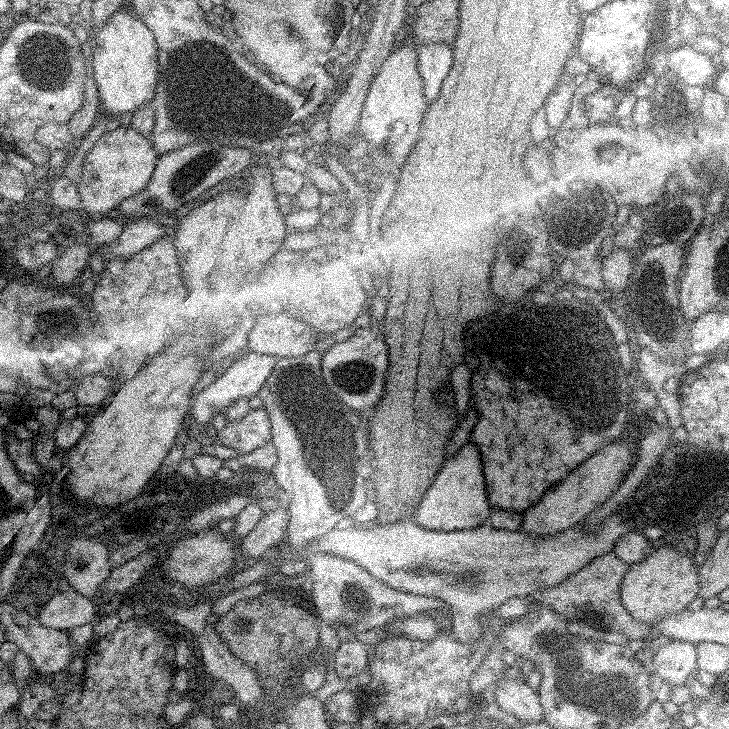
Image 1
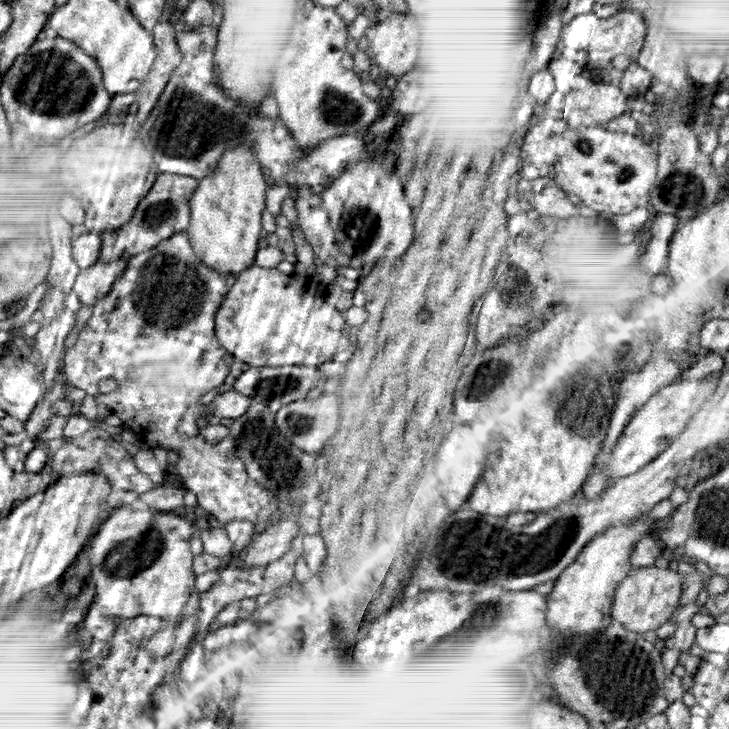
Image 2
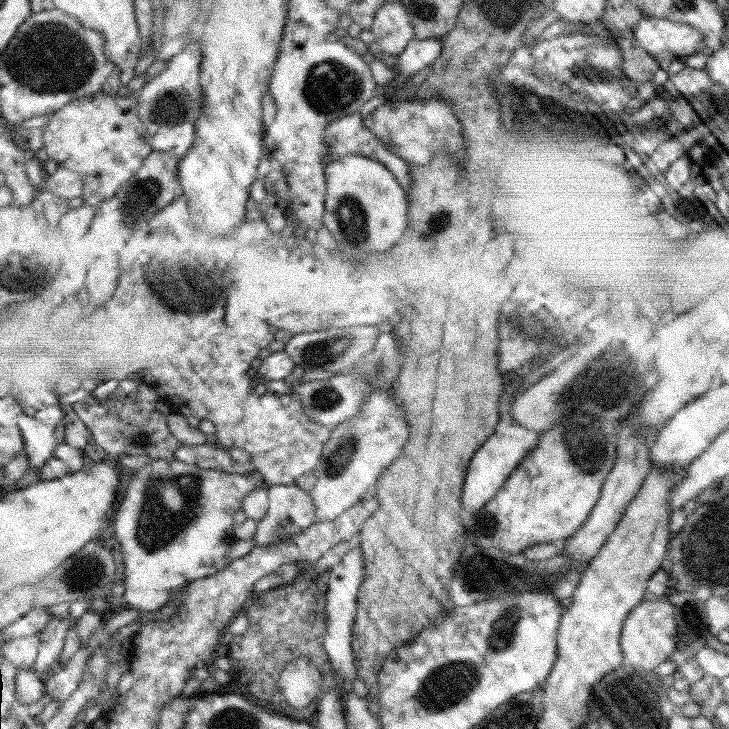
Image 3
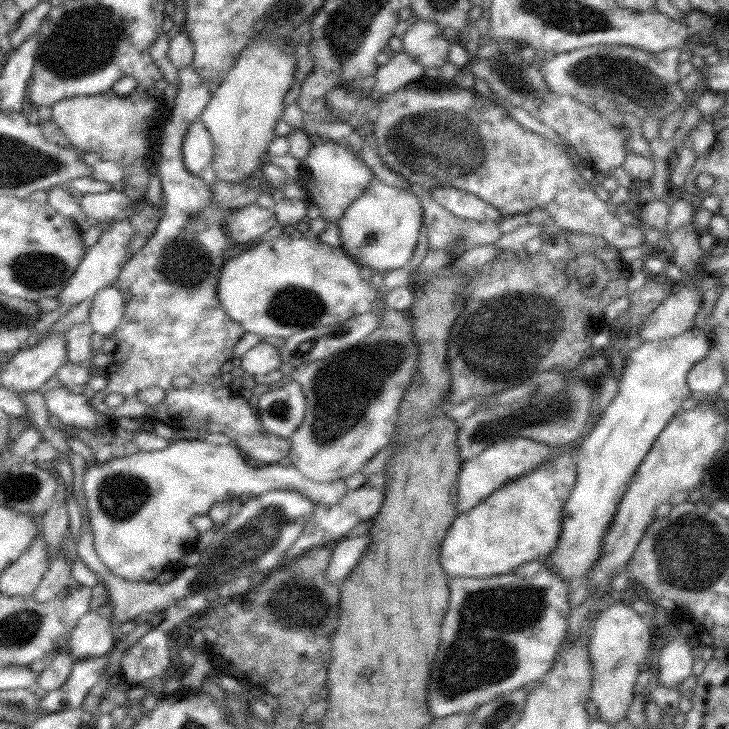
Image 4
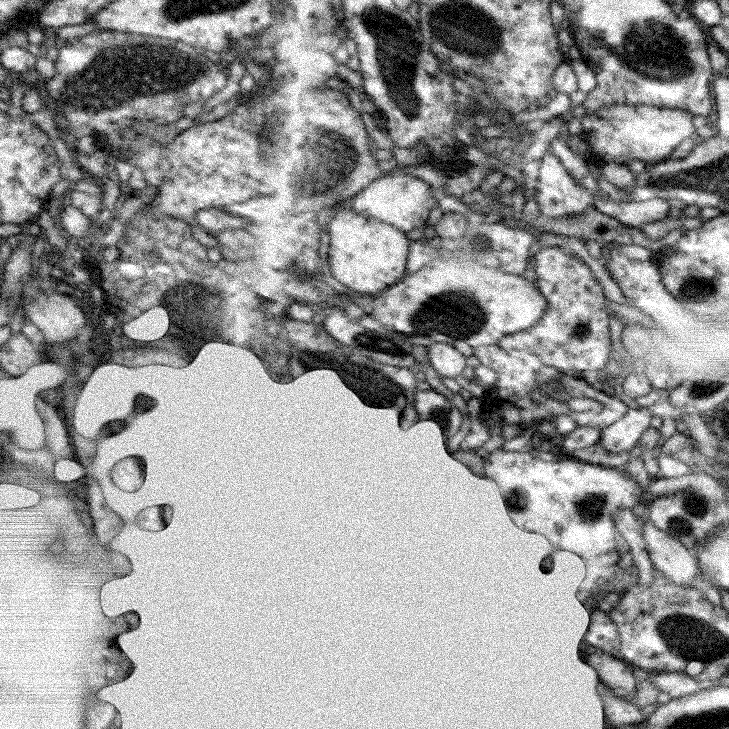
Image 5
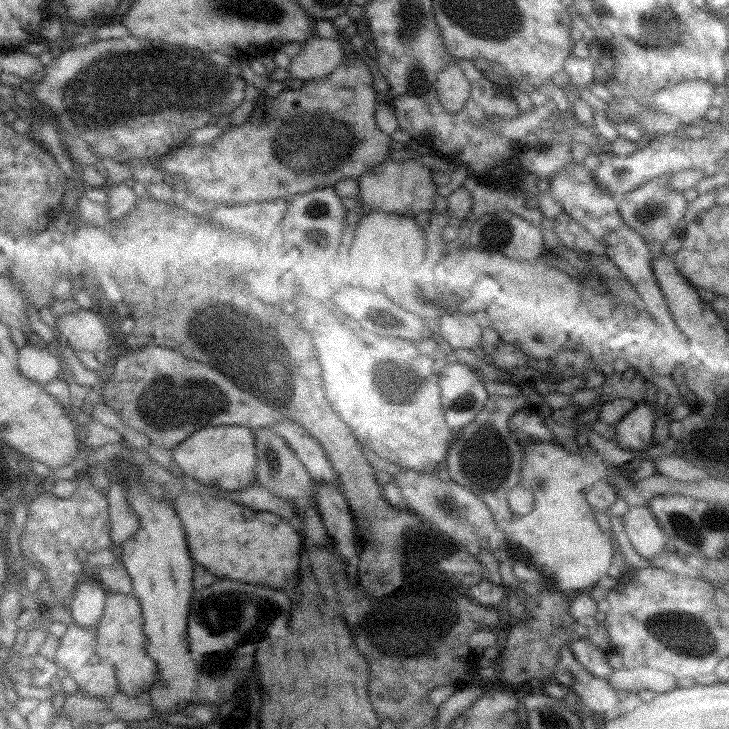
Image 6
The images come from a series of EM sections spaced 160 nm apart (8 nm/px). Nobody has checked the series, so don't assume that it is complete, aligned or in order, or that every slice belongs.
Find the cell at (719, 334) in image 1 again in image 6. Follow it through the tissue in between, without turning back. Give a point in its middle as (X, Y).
(35, 363)

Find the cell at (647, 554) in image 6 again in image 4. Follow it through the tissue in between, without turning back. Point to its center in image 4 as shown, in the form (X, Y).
(23, 577)

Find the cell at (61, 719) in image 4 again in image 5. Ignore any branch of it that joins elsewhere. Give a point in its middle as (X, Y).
(619, 712)

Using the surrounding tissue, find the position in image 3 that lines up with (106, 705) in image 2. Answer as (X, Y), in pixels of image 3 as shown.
(149, 671)

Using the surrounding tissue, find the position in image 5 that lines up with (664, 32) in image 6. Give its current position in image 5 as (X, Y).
(651, 52)

